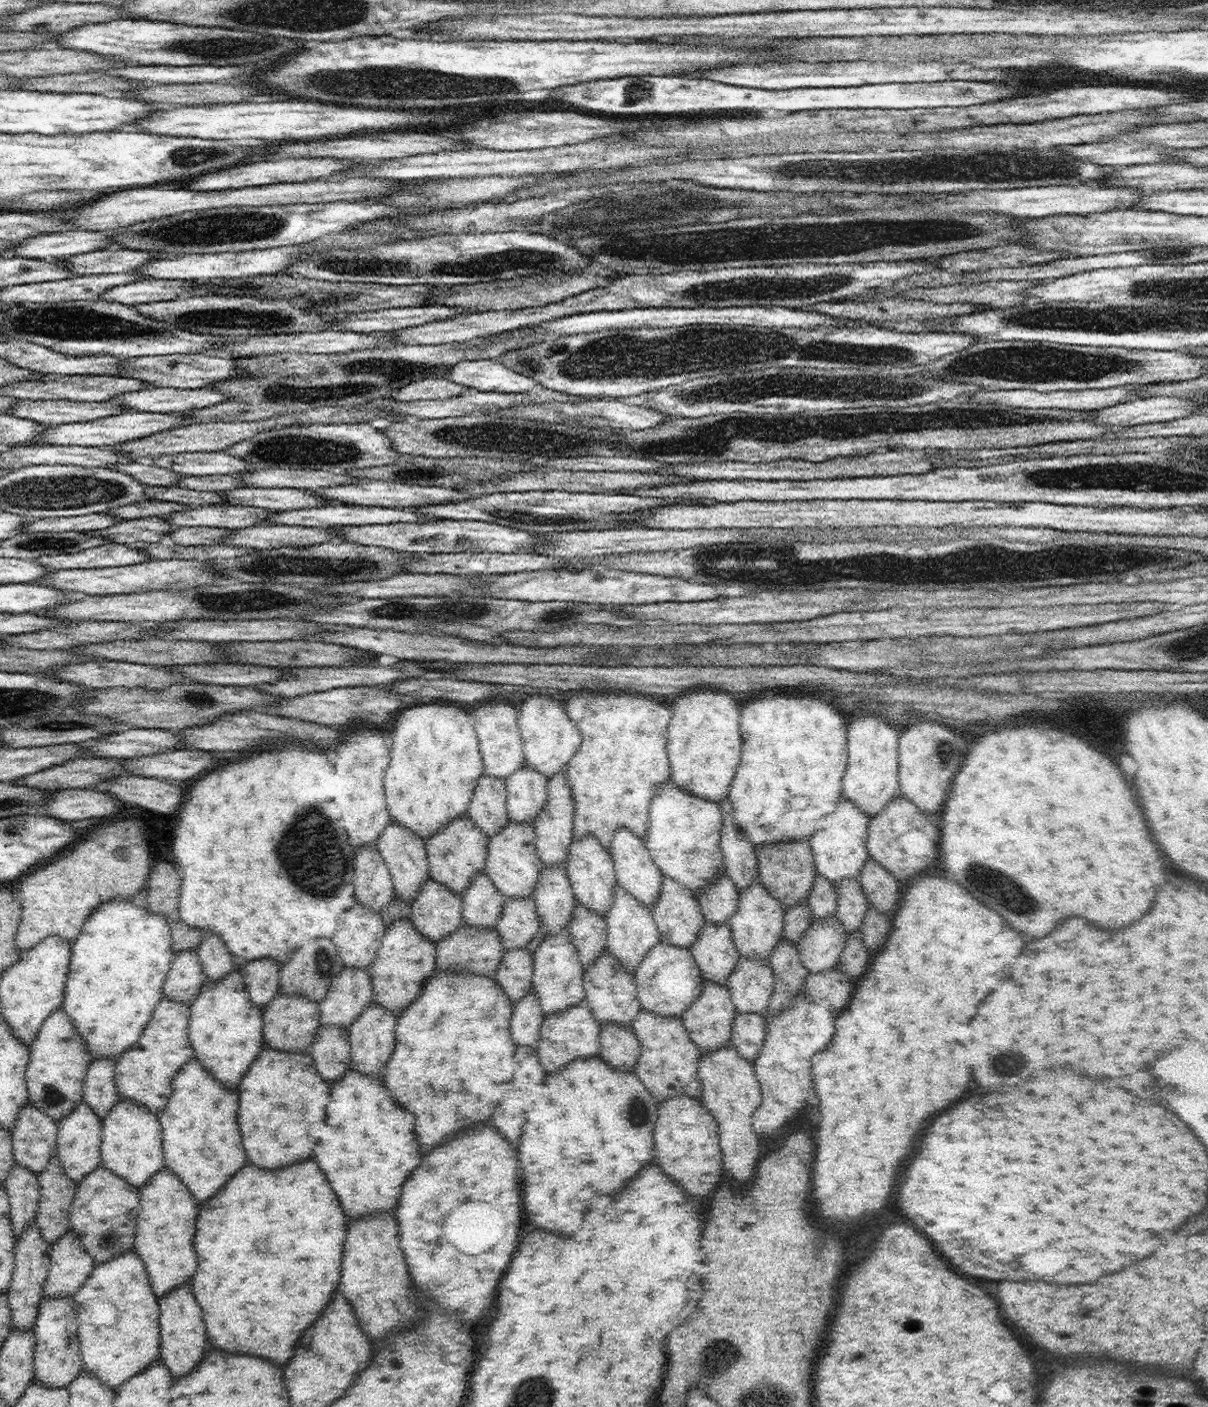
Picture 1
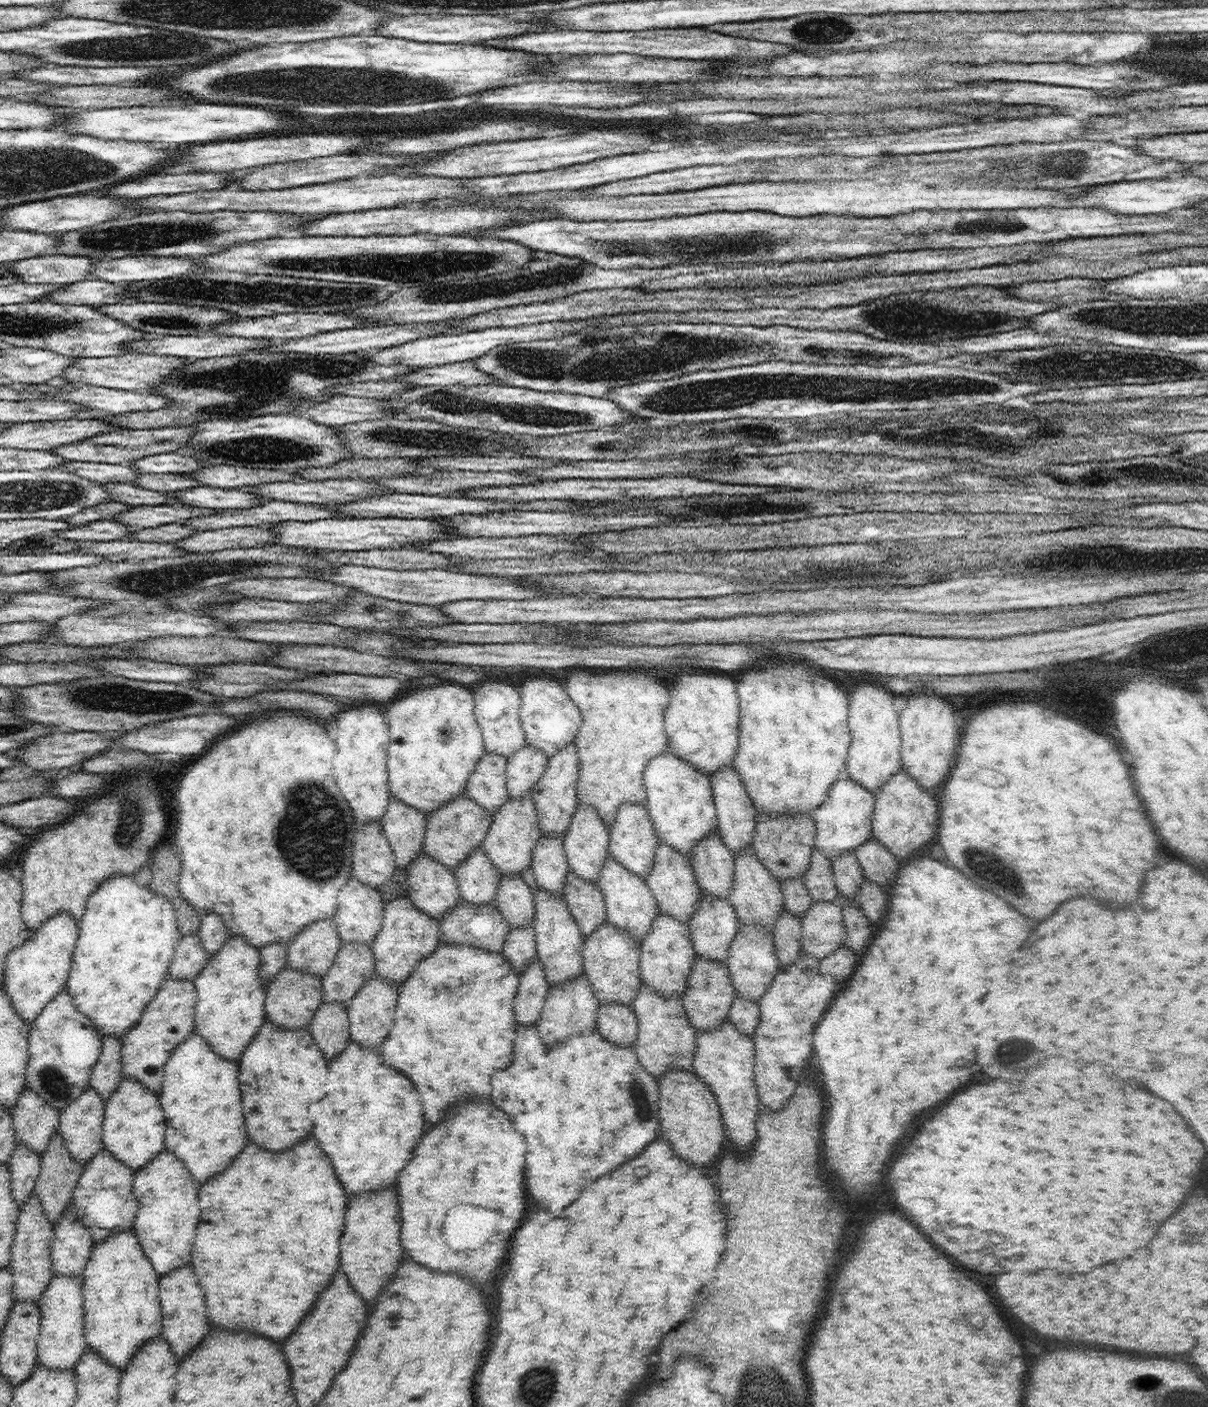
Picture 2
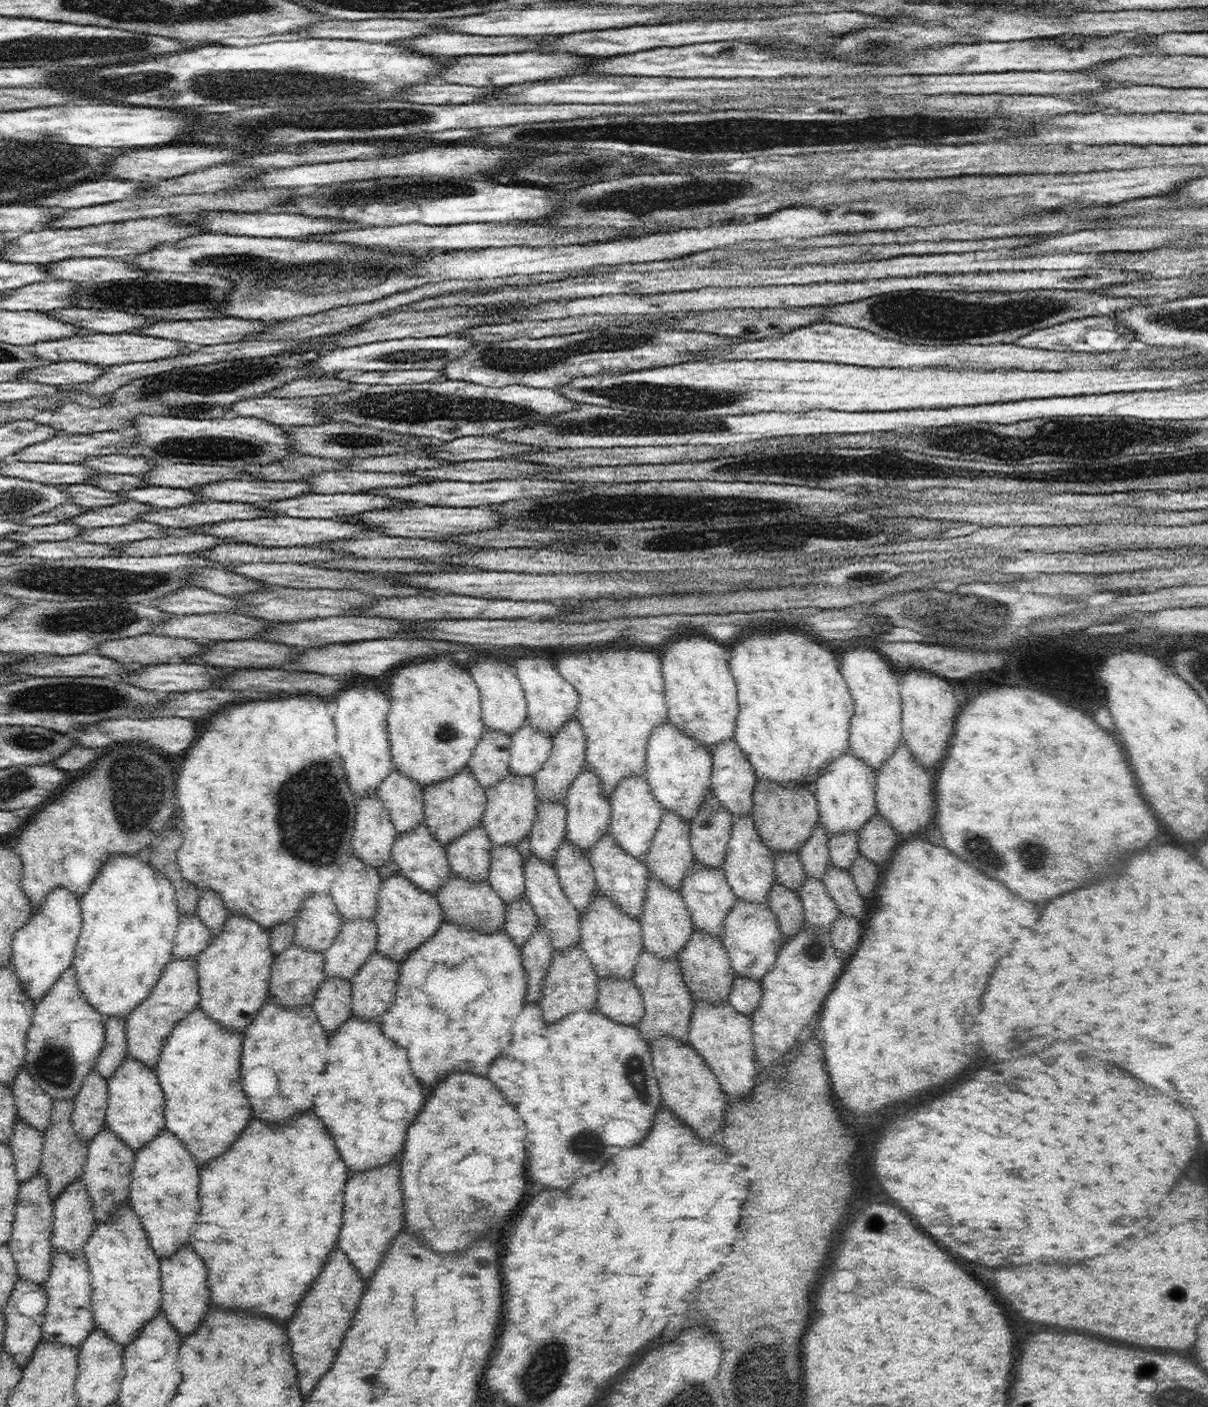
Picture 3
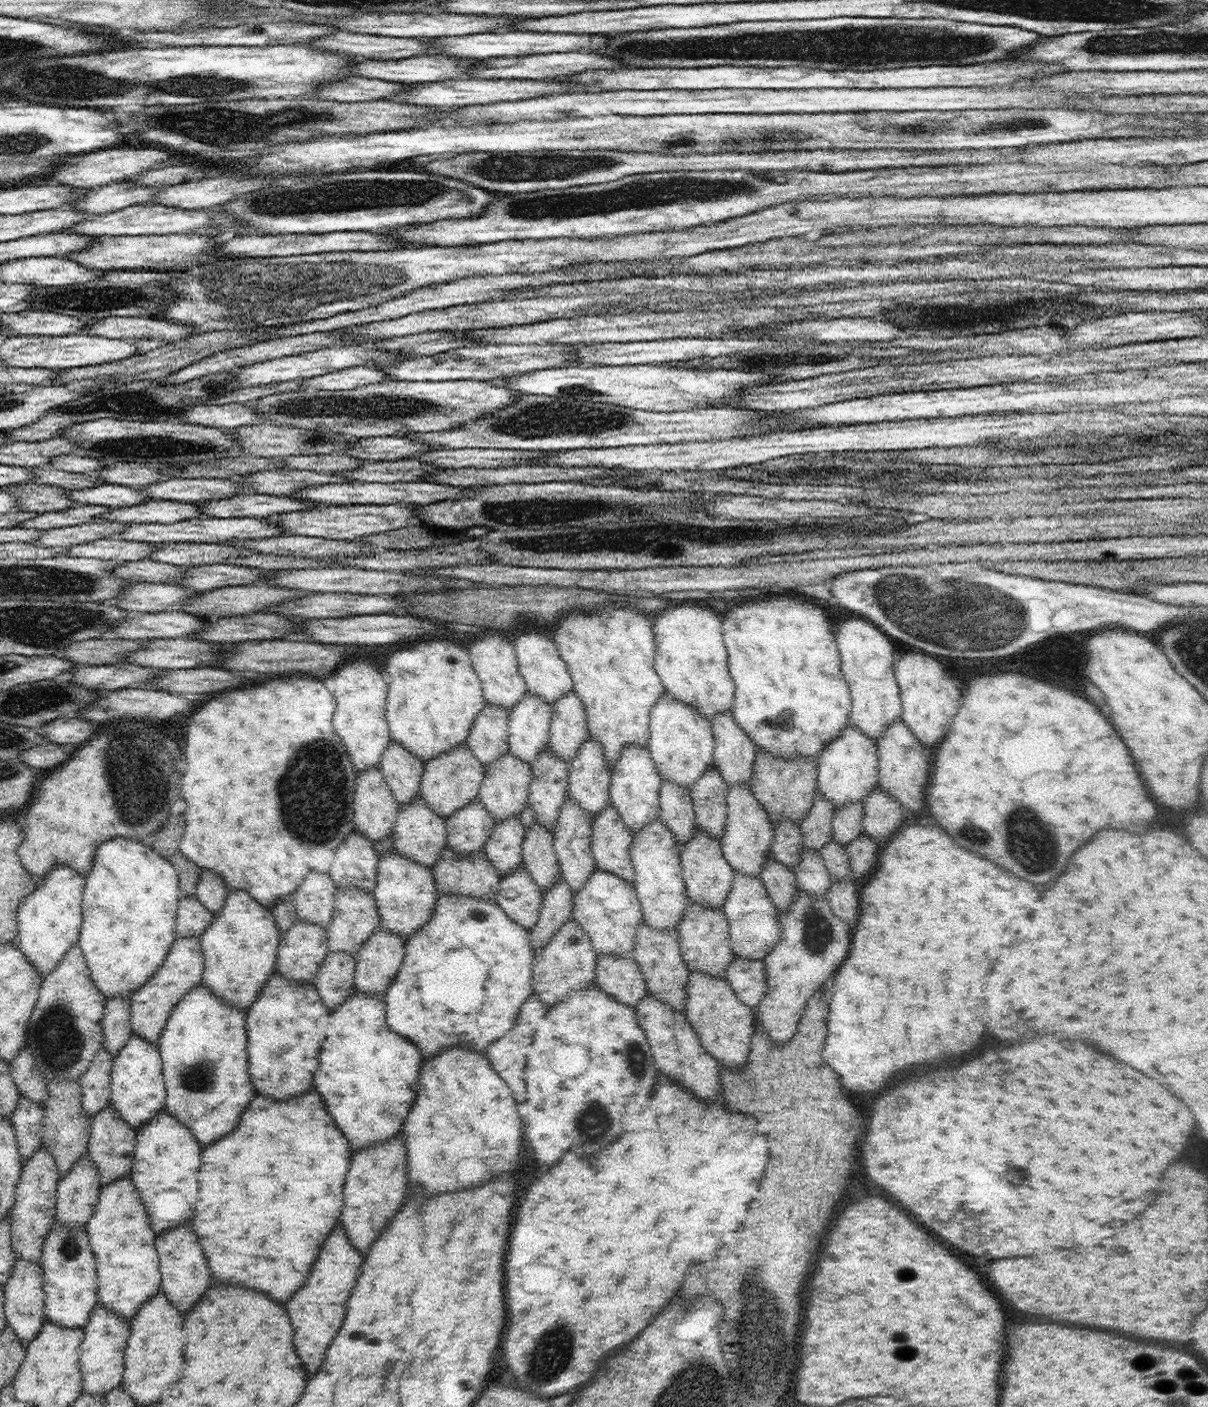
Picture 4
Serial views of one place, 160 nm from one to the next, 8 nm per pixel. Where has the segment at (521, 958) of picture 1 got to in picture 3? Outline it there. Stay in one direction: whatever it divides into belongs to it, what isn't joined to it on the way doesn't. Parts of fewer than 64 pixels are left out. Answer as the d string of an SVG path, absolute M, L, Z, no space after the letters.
M526 896L506 905L504 929L521 948L532 936L532 933L535 933L539 925L539 918Z

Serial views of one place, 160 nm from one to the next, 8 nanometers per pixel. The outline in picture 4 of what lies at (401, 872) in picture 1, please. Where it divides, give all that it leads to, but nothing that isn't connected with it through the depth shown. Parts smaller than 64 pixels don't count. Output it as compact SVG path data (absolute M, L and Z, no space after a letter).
M391 740L378 765L390 787L390 792L398 799L400 808L420 795L425 764L405 746Z

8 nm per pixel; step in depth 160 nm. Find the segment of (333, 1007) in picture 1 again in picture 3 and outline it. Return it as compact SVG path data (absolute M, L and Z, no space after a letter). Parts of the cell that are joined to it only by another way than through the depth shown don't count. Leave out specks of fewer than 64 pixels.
M348 919L334 938L331 947L323 952L325 976L351 978L377 950L377 924L374 919Z

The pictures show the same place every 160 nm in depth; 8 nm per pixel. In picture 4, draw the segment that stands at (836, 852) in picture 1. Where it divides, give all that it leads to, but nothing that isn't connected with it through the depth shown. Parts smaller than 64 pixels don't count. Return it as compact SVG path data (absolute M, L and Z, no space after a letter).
M846 725L838 738L829 742L817 759L817 792L838 807L865 799L879 782L877 743L854 725Z

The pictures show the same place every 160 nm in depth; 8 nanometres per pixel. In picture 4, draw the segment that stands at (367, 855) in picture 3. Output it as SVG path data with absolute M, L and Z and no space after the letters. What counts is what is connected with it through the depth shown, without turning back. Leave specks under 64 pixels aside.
M379 765L368 767L357 775L353 800L353 824L373 844L392 835L400 809L398 799L390 792Z

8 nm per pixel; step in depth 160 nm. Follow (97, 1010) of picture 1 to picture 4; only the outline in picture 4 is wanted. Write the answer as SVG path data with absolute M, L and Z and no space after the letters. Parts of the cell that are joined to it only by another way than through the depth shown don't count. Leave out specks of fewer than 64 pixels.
M126 837L114 838L114 840L108 840L106 844L102 844L102 846L98 846L98 850L96 850L94 855L94 866L91 866L90 872L85 877L85 887L81 902L83 921L77 944L86 957L90 978L92 978L94 984L103 992L106 998L131 998L133 992L138 990L138 987L142 986L164 962L166 955L170 952L174 941L178 937L175 926L180 897L179 876L175 866L168 859L159 855L153 849L153 846L149 847L141 843L141 840L137 841L136 839Z

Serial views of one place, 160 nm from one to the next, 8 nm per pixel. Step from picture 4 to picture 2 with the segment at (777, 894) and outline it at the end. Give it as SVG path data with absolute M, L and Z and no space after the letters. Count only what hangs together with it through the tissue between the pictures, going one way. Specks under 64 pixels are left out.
M785 908L780 911L773 928L773 941L779 967L789 967L803 952L801 930L803 920Z

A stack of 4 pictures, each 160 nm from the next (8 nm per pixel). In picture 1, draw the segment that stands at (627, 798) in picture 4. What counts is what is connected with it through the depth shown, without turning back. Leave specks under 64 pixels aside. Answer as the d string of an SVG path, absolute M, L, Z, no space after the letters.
M618 827L611 842L611 857L617 882L652 911L660 894L663 874L650 856L645 841L632 829Z

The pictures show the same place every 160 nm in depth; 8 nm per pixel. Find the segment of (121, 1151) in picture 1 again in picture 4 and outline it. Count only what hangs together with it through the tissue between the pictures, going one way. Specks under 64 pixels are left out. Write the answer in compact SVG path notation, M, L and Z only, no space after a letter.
M132 1034L127 1043L117 1052L116 1058L113 1058L110 1102L136 1132L140 1132L157 1112L165 1108L167 1088L160 1056L161 1050L157 1044L149 1043L140 1035Z

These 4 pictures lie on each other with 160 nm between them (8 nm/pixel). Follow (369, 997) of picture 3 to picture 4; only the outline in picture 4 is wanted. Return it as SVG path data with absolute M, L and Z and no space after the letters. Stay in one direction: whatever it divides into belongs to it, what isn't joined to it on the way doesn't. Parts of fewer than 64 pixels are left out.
M380 924L355 956L354 992L384 994L402 964L405 941Z

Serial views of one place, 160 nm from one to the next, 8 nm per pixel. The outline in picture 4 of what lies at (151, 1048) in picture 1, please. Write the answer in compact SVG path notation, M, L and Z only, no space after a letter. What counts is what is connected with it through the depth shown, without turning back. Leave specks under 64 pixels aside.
M177 937L158 970L131 996L130 1026L132 1026L134 1035L140 1035L149 1043L158 1044L158 1040L166 1028L166 1022L172 1016L178 1002L190 989L202 982L204 961L201 937Z

